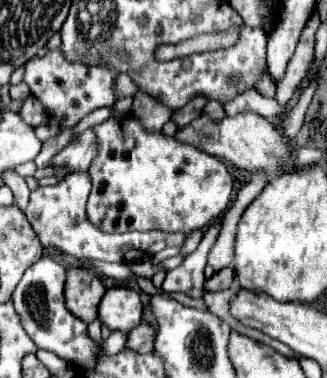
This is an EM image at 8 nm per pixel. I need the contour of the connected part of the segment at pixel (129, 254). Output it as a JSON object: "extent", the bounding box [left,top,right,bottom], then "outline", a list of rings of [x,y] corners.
{"extent":[28,172,184,262],"outline":[[[72,172],[56,186],[38,186],[30,194],[28,204],[28,222],[32,224],[38,240],[44,248],[58,248],[76,258],[92,258],[104,262],[134,262],[136,258],[156,254],[168,246],[184,244],[180,234],[162,234],[162,232],[102,232],[96,228],[86,214],[86,200],[92,188],[92,178],[88,172]]]}

